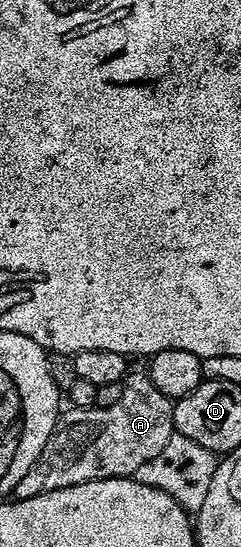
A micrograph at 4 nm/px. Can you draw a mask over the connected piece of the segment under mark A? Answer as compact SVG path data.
M129 373L118 404L99 408L68 408L61 413L54 432L42 448L38 460L18 480L16 498L29 498L74 484L93 482L103 478L126 478L146 461L154 459L173 433L173 399L162 396L149 380L147 373Z

